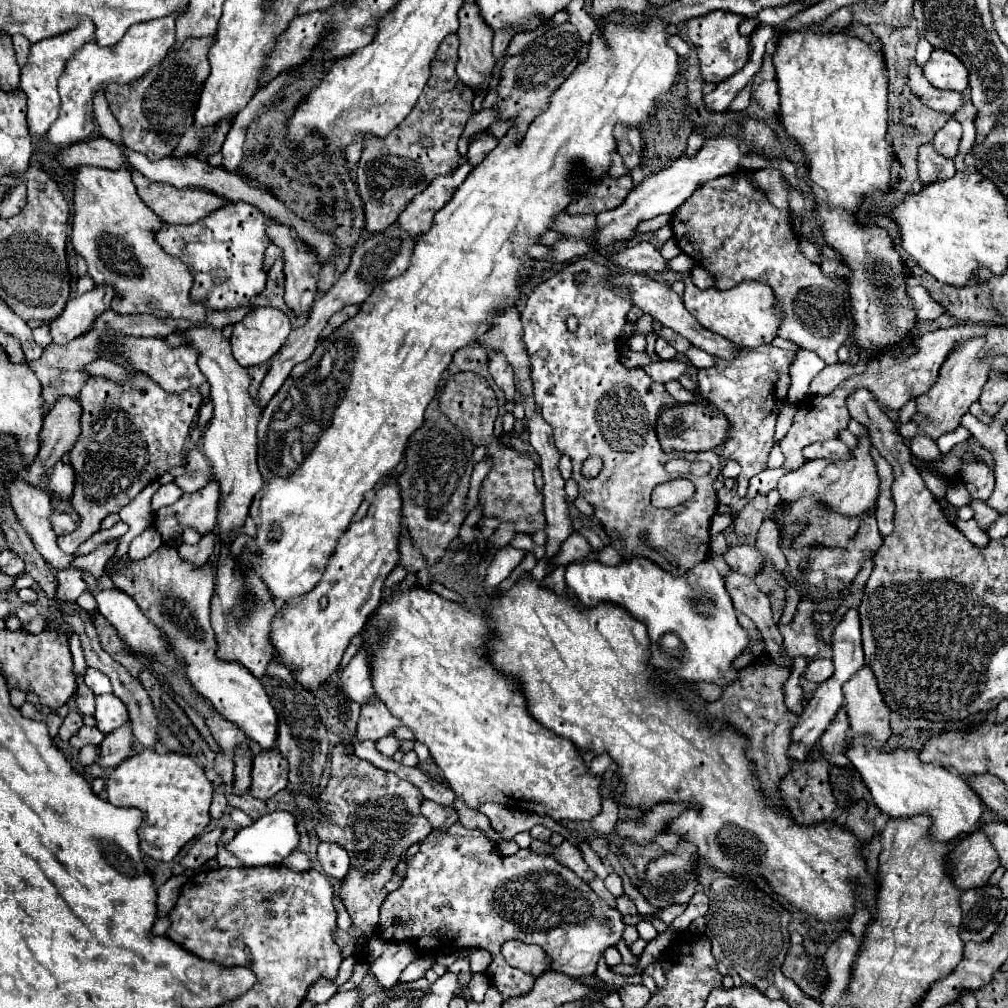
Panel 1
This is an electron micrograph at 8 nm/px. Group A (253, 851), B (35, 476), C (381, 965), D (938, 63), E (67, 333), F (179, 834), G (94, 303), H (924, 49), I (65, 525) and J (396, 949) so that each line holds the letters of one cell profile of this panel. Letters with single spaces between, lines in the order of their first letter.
A
B
C J
D
E G
F
H
I

